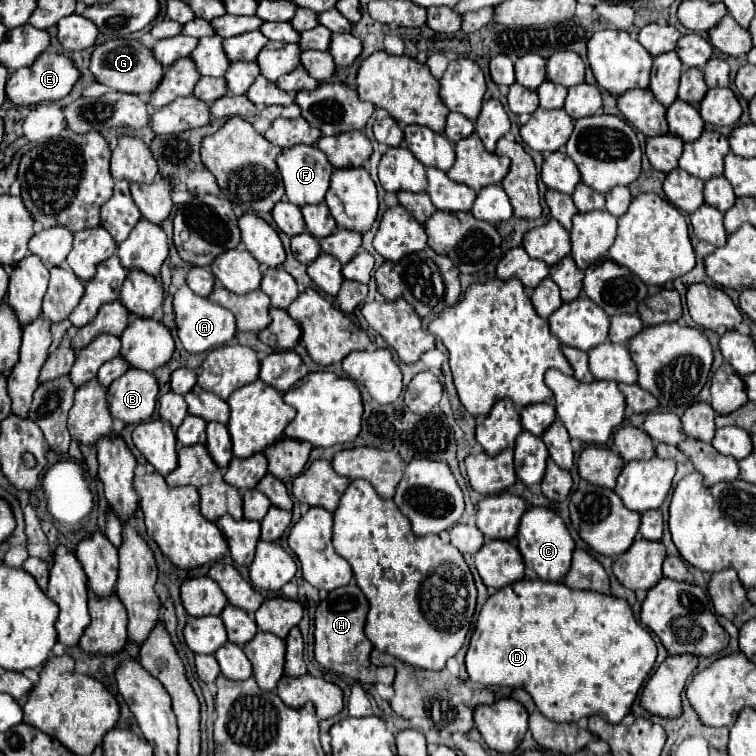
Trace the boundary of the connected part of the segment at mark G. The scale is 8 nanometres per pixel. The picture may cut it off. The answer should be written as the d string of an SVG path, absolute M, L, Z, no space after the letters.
M117 38L105 44L99 44L91 54L89 70L95 74L97 82L107 84L111 90L139 94L139 100L147 103L155 86L159 86L165 74L165 68L159 66L159 62L155 62L151 48L143 46L139 40L133 40L133 38Z

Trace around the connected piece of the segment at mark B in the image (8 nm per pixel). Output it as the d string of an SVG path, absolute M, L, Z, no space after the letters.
M127 370L107 390L109 412L125 424L139 424L151 418L159 394L159 382L145 370Z

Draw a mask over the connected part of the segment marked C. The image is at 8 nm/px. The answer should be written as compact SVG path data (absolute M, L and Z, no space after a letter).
M529 508L519 524L517 532L517 546L523 554L525 566L535 570L537 576L545 582L561 582L561 578L571 568L571 558L575 550L575 542L565 526L565 522L549 508Z

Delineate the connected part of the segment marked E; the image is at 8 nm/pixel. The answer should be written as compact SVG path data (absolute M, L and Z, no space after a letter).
M45 50L35 62L33 66L27 66L23 70L15 70L9 80L7 80L7 98L19 106L27 106L27 104L37 104L37 102L47 102L47 100L61 100L65 98L73 86L79 82L81 72L77 70L77 66L59 52L53 50Z

